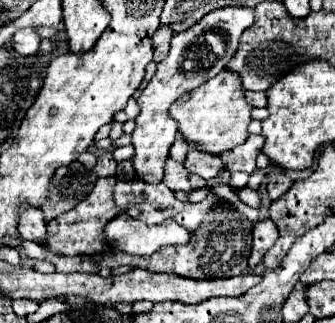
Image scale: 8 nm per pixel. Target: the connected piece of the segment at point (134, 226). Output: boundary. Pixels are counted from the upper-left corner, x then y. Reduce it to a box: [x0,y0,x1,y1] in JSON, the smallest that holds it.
[105,214,193,256]

